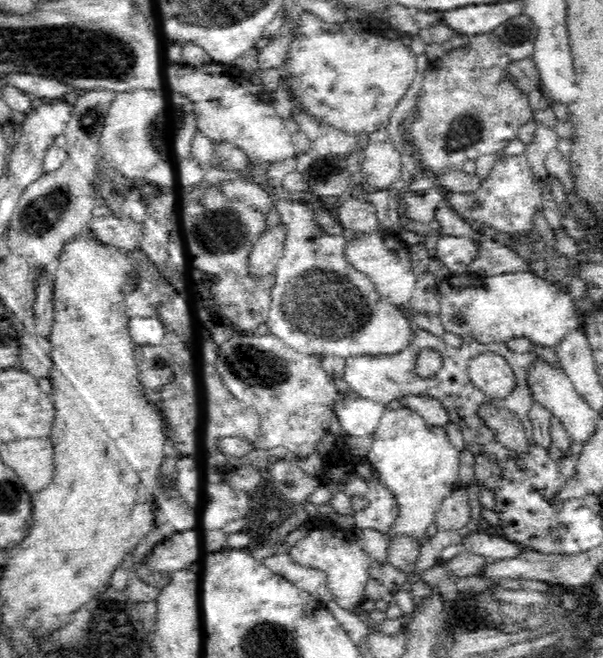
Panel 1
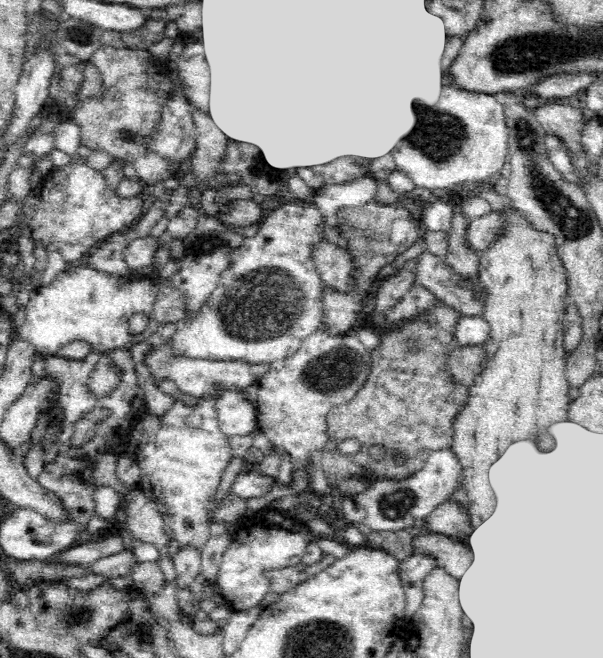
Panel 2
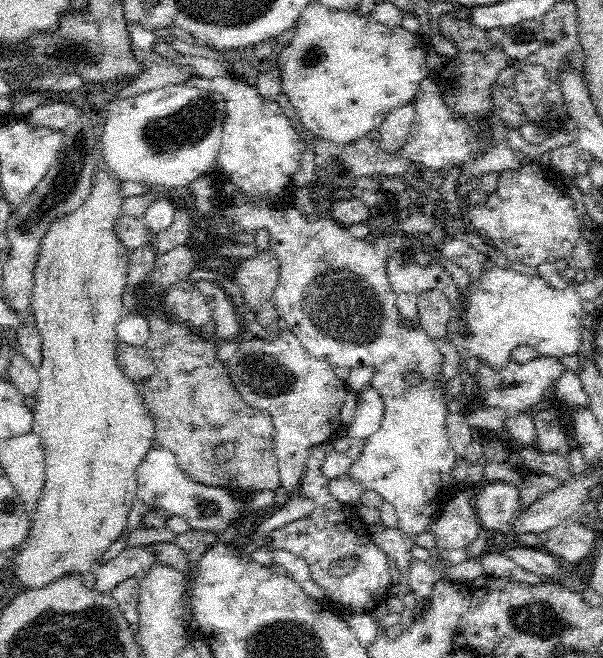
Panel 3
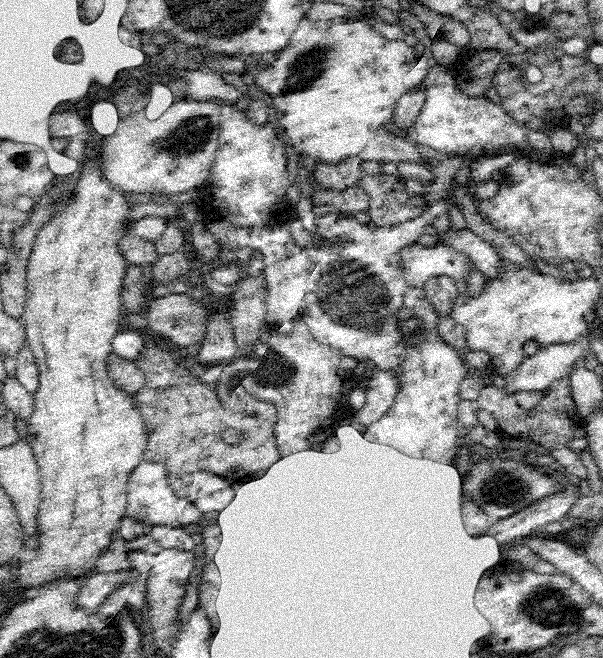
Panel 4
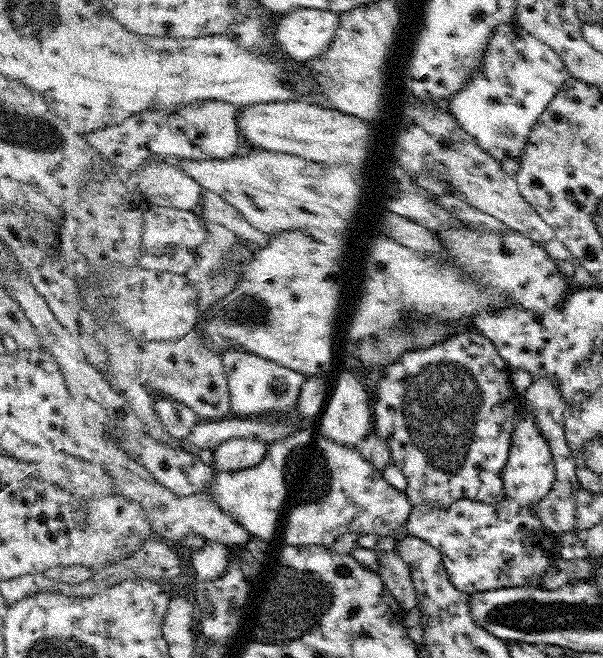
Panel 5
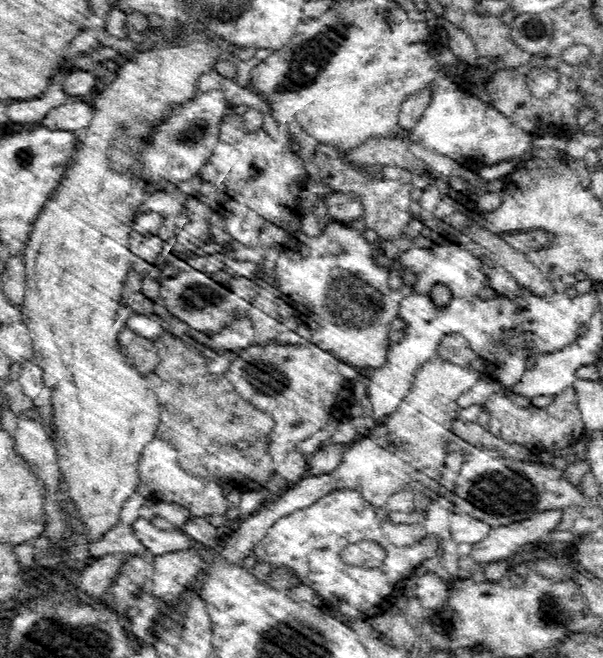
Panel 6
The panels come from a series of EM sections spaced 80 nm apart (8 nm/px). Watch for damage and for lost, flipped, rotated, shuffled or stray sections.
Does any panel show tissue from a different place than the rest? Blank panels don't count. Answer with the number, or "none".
5

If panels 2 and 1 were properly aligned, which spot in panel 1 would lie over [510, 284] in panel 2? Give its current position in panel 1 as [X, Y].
[106, 283]

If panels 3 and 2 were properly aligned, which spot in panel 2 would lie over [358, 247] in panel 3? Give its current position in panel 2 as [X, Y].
[244, 247]

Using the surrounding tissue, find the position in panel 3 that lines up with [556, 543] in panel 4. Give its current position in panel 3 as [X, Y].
[548, 556]

